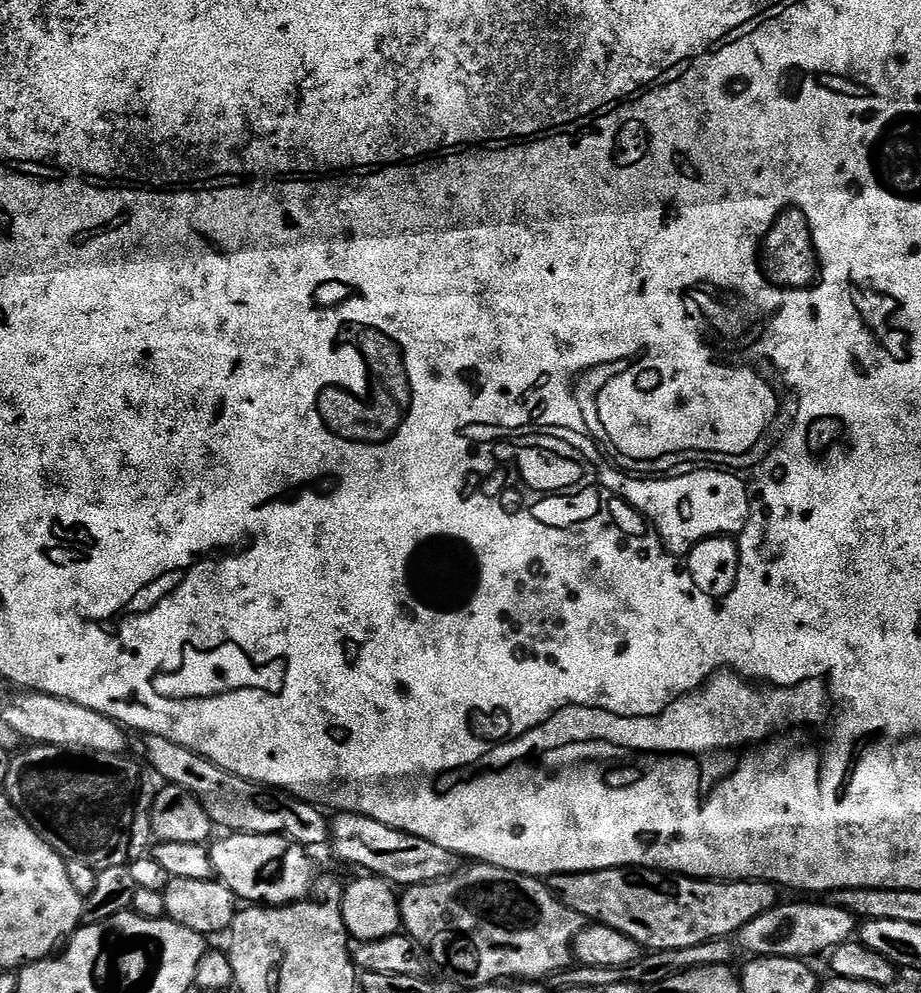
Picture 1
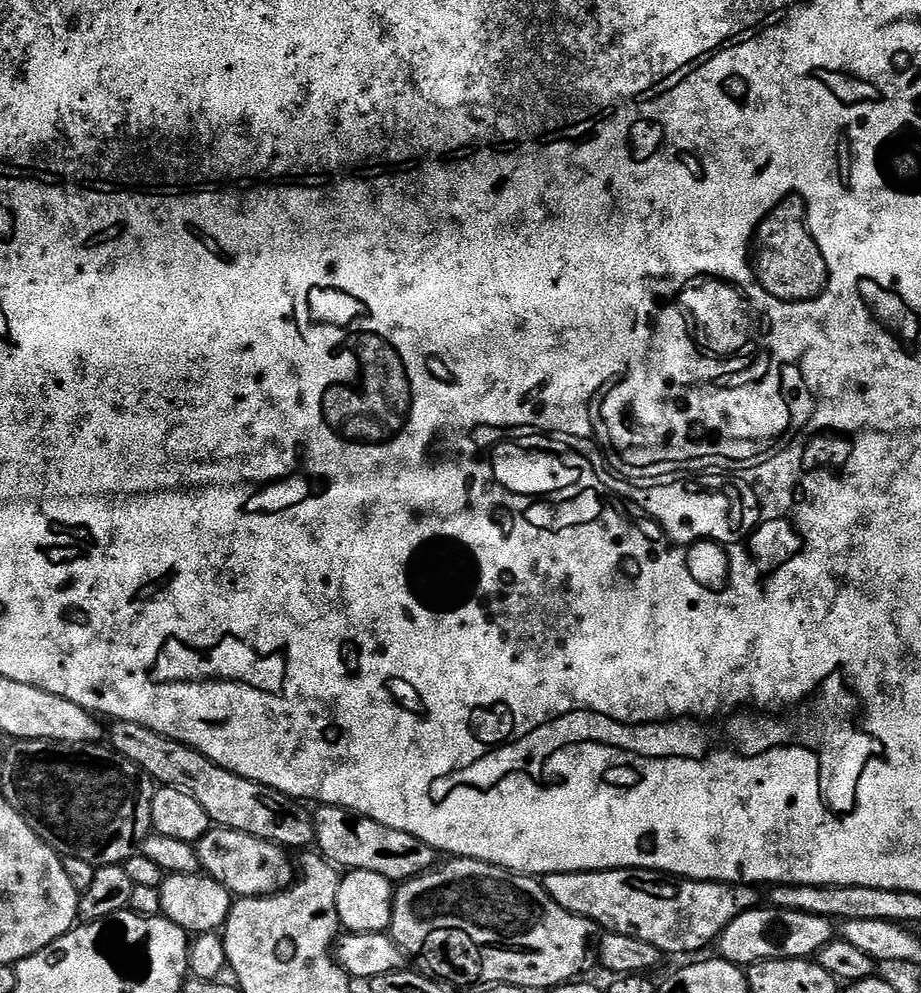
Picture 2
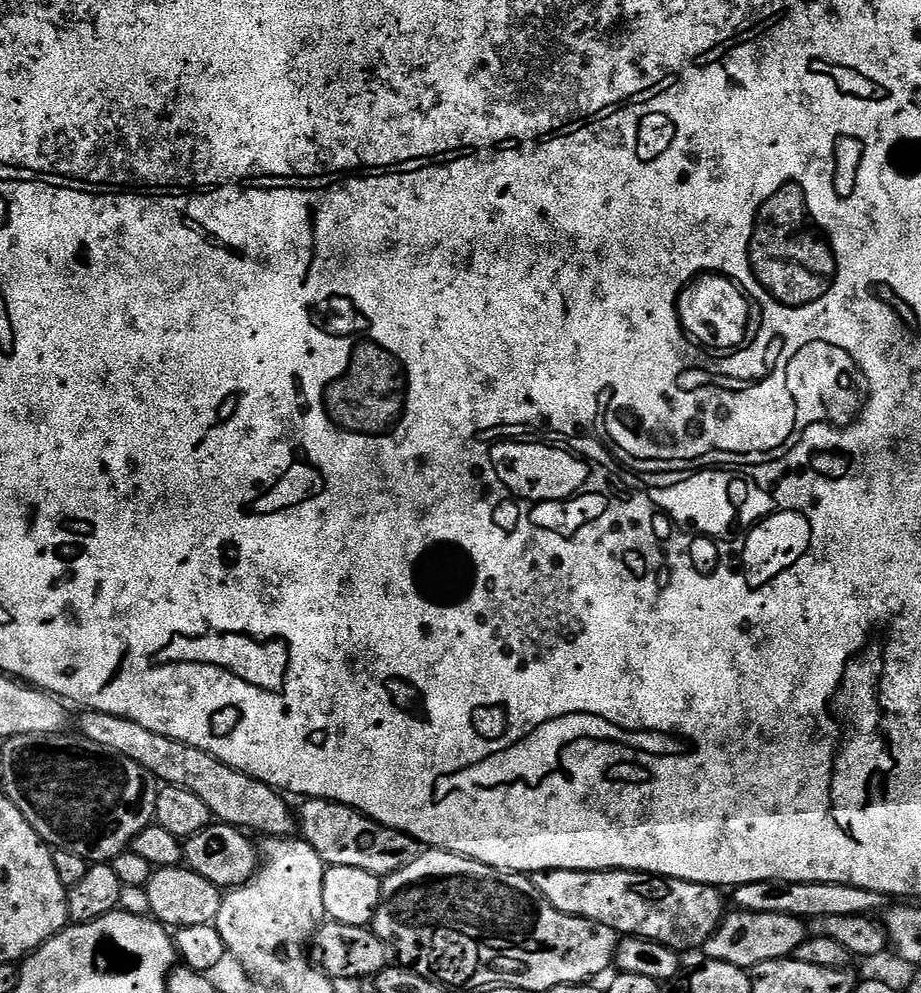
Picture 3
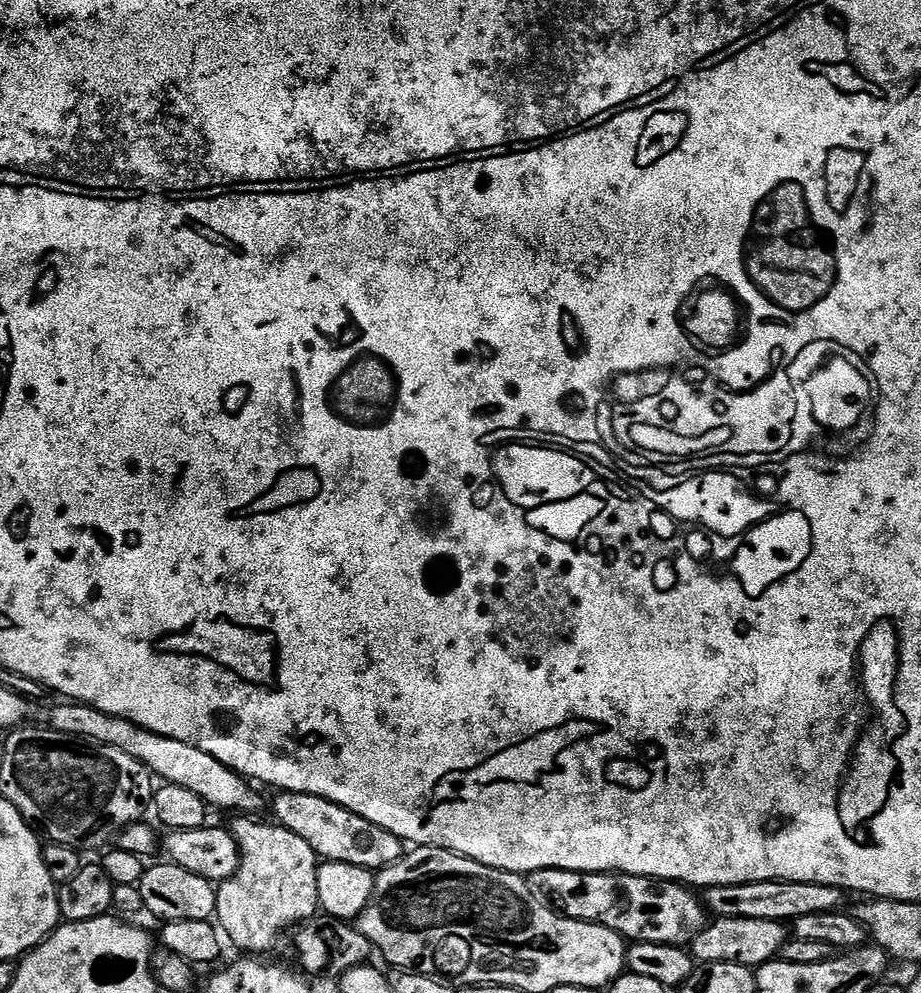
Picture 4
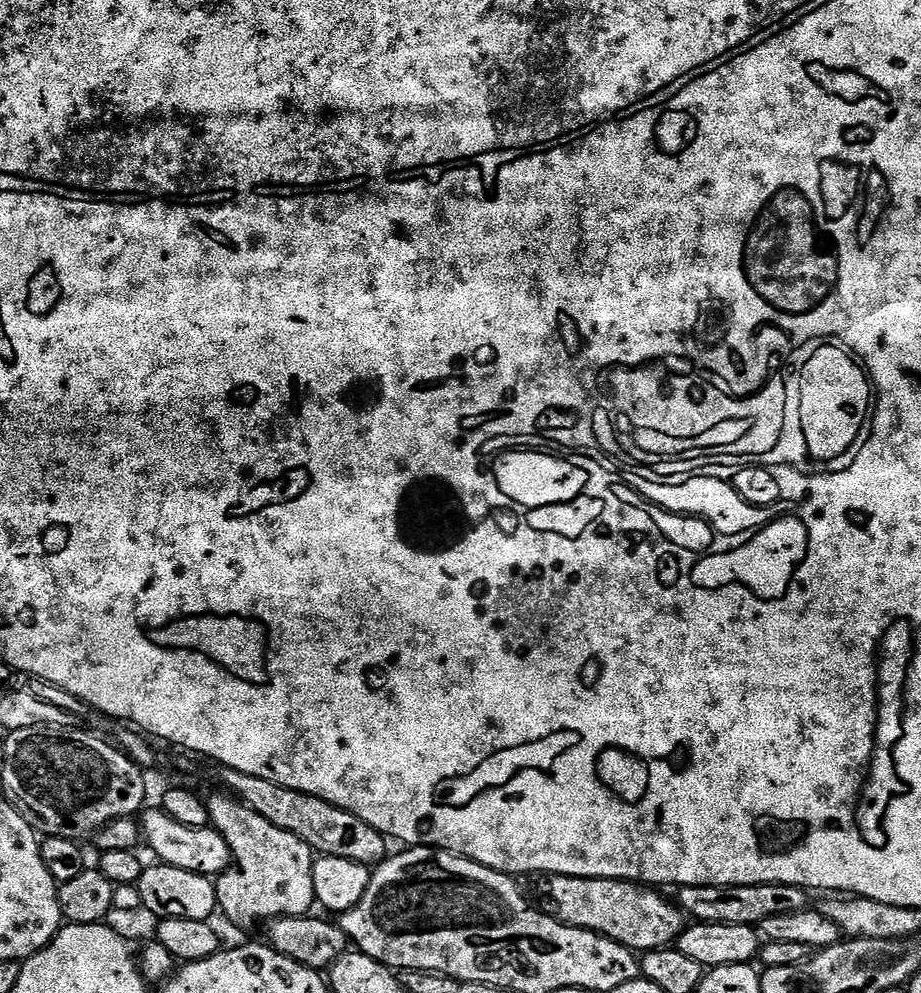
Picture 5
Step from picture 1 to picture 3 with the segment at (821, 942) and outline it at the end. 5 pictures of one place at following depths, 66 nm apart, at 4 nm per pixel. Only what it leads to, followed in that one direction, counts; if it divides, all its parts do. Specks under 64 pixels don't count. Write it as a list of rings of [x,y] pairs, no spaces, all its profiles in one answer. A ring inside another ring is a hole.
[[[732,910],[725,915],[724,921],[714,930],[702,949],[708,960],[726,962],[750,970],[756,964],[767,960],[786,960],[795,957],[798,946],[809,939],[810,928],[805,921],[790,914],[758,914]]]

